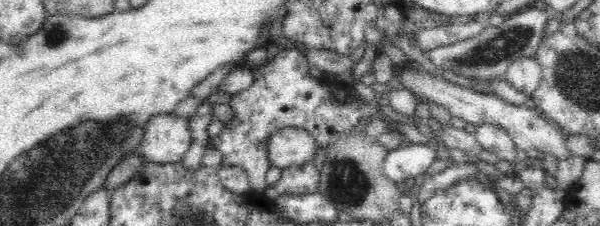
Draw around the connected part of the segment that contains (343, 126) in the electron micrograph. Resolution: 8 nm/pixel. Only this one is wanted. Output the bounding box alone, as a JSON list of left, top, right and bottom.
[212,49,409,193]

